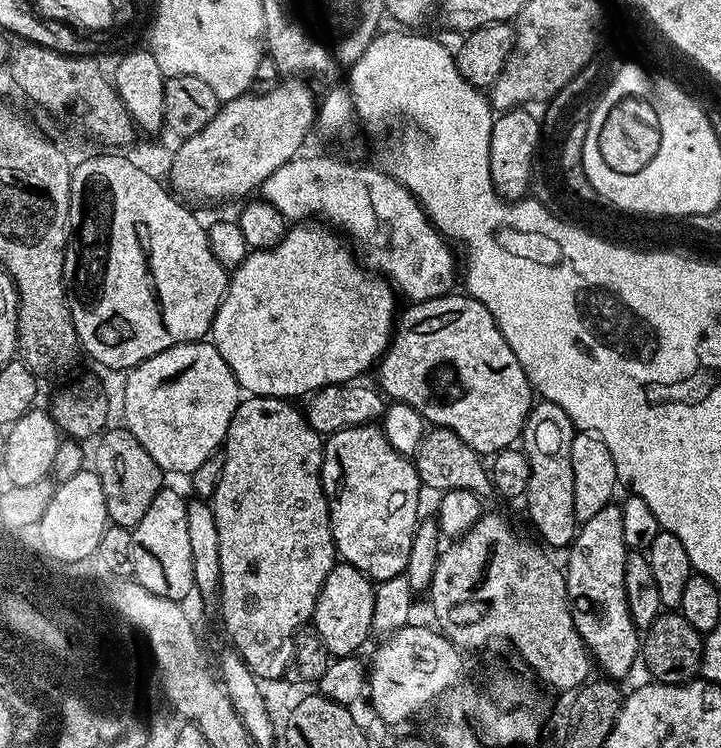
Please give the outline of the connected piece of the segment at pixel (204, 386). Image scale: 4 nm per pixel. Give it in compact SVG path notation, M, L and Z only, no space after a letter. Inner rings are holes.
M212 343L175 344L146 358L125 376L123 423L161 470L190 474L217 455L240 405L242 389Z

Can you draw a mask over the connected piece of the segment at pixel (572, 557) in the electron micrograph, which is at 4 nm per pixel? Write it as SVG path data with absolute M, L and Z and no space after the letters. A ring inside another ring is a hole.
M613 502L598 510L594 518L585 520L579 525L576 536L566 552L568 568L563 569L574 626L582 642L588 647L588 655L592 657L595 667L601 668L604 671L601 673L608 678L626 675L631 670L632 663L635 660L637 663L638 653L642 648L642 636L630 618L630 606L626 602L624 589L624 571L629 551L622 538L622 510L619 503Z

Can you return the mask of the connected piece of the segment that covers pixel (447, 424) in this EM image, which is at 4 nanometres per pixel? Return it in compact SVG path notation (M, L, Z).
M456 295L412 302L405 312L403 309L399 313L392 340L378 361L378 388L389 401L414 406L429 425L450 429L475 452L500 452L503 448L513 447L521 439L528 411L534 403L534 389L490 310L470 295Z

